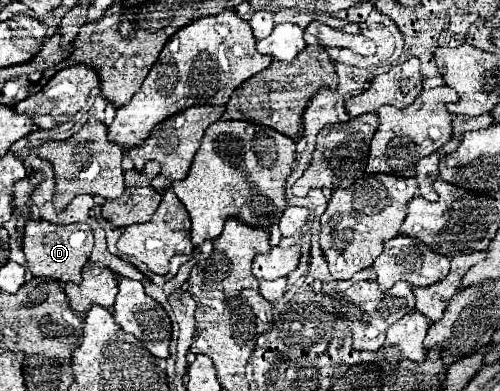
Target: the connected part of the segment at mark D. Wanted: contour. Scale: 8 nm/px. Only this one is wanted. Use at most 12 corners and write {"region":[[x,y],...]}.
{"region":[[30,218],[24,256],[32,276],[82,282],[88,224]]}

